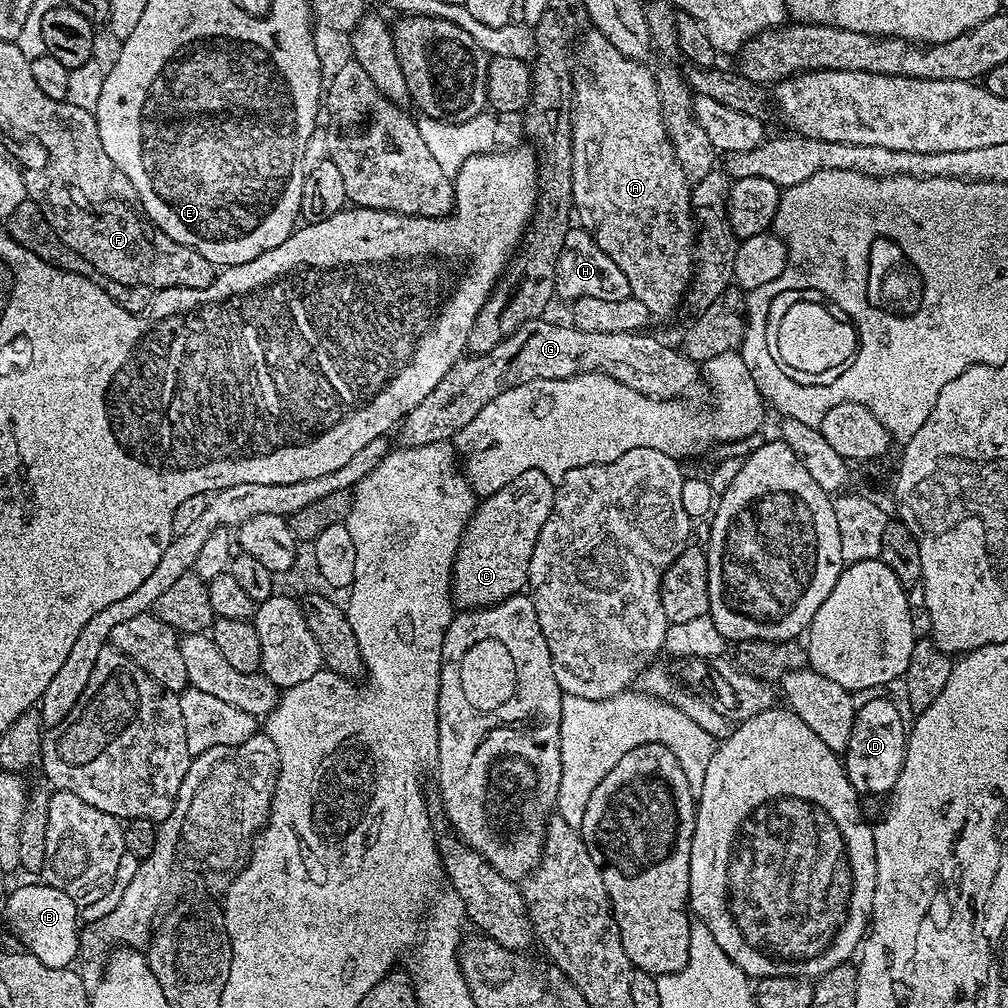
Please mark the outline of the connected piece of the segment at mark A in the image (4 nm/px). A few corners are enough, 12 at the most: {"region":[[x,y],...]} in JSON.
{"region":[[601,32],[573,71],[572,206],[644,312],[697,221],[658,86]]}

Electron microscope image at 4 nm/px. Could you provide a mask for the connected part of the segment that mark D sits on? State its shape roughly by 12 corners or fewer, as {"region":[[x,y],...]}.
{"region":[[886,698],[857,707],[843,766],[857,795],[889,795],[908,724]]}

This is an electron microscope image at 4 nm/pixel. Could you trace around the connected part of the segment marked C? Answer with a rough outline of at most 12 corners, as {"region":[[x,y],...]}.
{"region":[[527,468],[477,503],[452,567],[457,609],[527,589],[556,484]]}

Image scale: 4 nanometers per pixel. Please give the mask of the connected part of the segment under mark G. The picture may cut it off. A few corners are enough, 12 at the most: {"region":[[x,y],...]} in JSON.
{"region":[[549,318],[465,355],[399,425],[451,441],[498,394],[601,372],[651,400],[702,376],[679,347]]}

